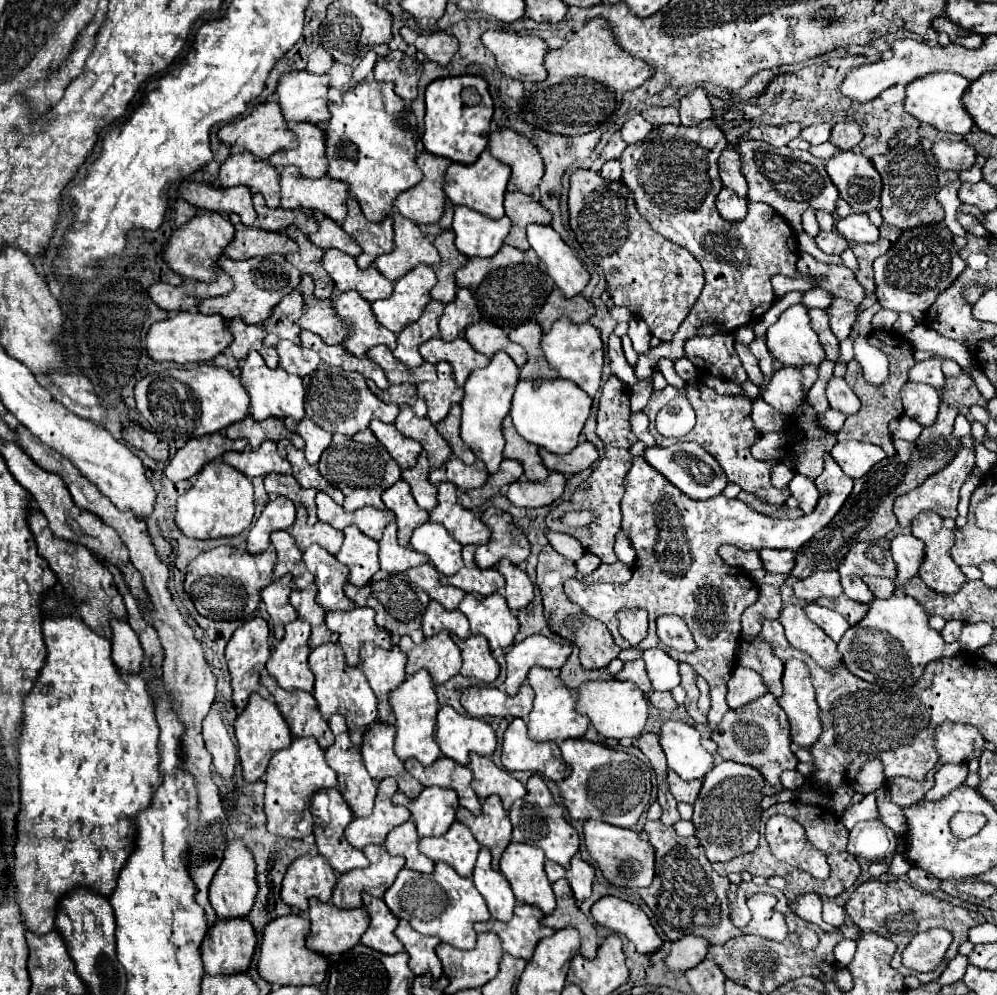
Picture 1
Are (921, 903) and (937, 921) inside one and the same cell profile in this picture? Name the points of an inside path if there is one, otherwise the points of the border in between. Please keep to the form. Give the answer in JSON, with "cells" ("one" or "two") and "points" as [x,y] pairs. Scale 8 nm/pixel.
{"cells":"one","points":[[934,910]]}

